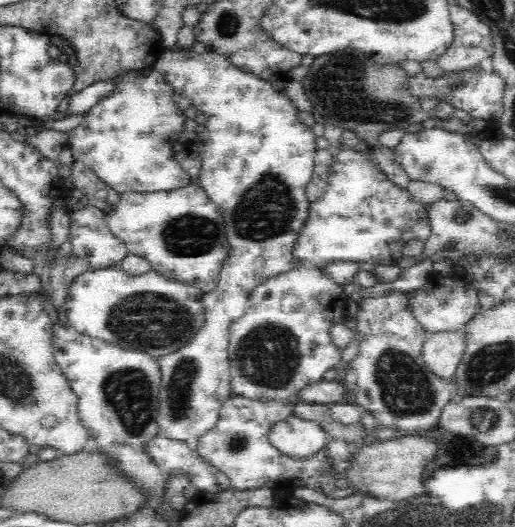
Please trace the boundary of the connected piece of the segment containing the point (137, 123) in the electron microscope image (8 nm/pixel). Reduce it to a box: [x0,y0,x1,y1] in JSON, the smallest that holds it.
[66,67,190,193]

